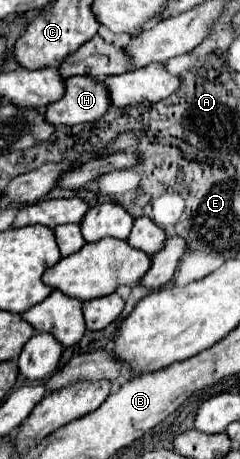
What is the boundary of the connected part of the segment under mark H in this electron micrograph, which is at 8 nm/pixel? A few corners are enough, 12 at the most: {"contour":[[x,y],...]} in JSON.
{"contour":[[70,77],[46,107],[52,125],[98,121],[112,107],[100,79]]}

